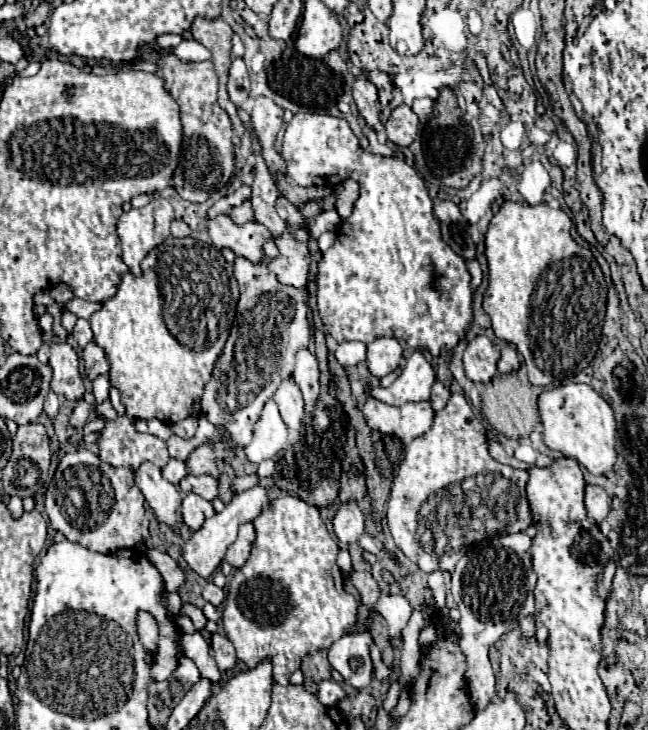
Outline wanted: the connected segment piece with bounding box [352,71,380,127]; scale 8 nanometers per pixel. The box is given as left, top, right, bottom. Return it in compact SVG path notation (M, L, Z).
M364 71L364 77L360 79L354 79L354 101L358 105L358 111L360 115L366 119L366 123L370 127L374 127L378 123L378 89L374 87L374 83L370 83L366 71Z

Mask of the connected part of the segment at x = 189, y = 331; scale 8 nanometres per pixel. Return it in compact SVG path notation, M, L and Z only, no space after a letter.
M168 237L144 257L142 271L142 277L134 277L132 273L122 277L118 293L90 317L90 325L94 341L108 355L110 383L120 391L126 413L136 419L158 417L172 425L186 417L198 417L200 413L204 385L210 379L230 335L230 313L236 311L238 281L234 279L232 265L222 257L222 253L194 237Z

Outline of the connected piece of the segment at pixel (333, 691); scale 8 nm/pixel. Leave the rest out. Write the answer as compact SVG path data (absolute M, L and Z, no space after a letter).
M328 679L328 681L320 681L318 683L318 699L320 703L324 703L326 707L336 705L338 701L342 701L346 697L346 691L342 689L342 685L338 685L336 681Z

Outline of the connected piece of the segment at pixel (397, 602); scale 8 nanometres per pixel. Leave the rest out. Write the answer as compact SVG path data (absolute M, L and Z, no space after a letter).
M384 591L384 593L381 593L374 609L388 621L392 647L400 647L402 645L402 629L406 627L410 615L412 615L410 601L400 593Z

